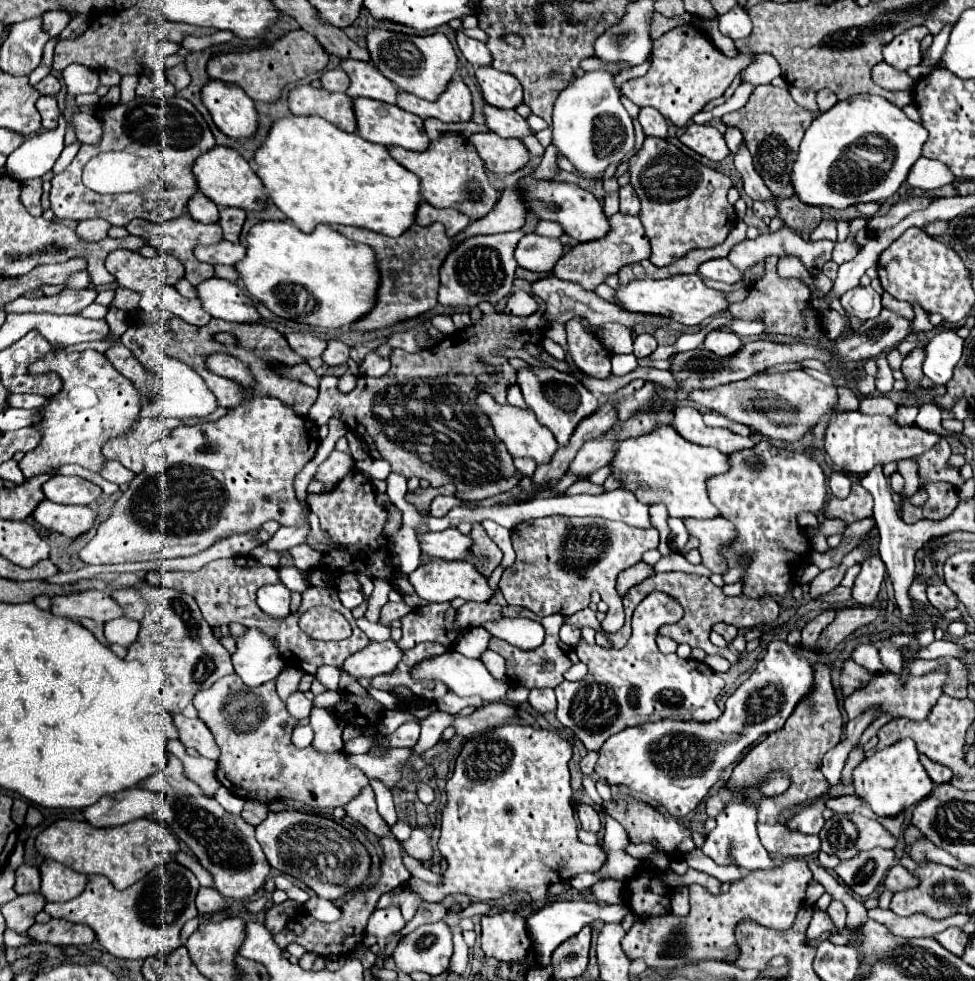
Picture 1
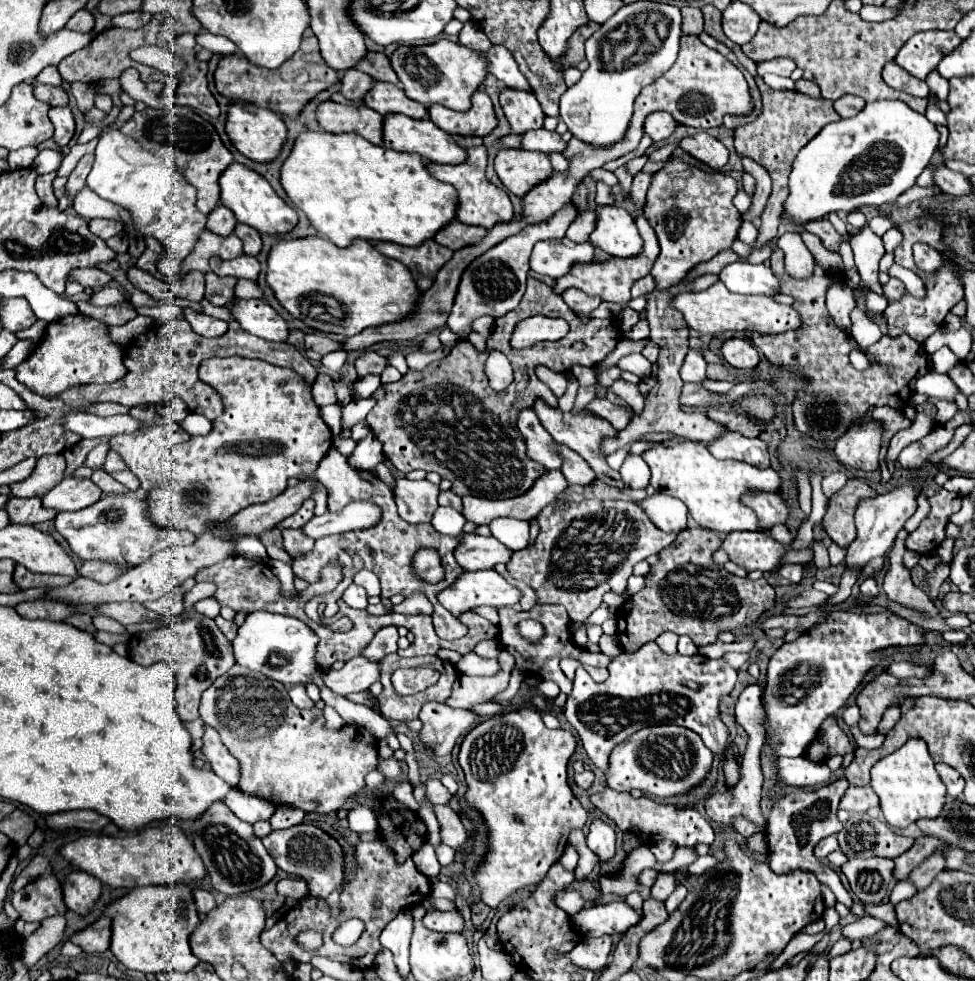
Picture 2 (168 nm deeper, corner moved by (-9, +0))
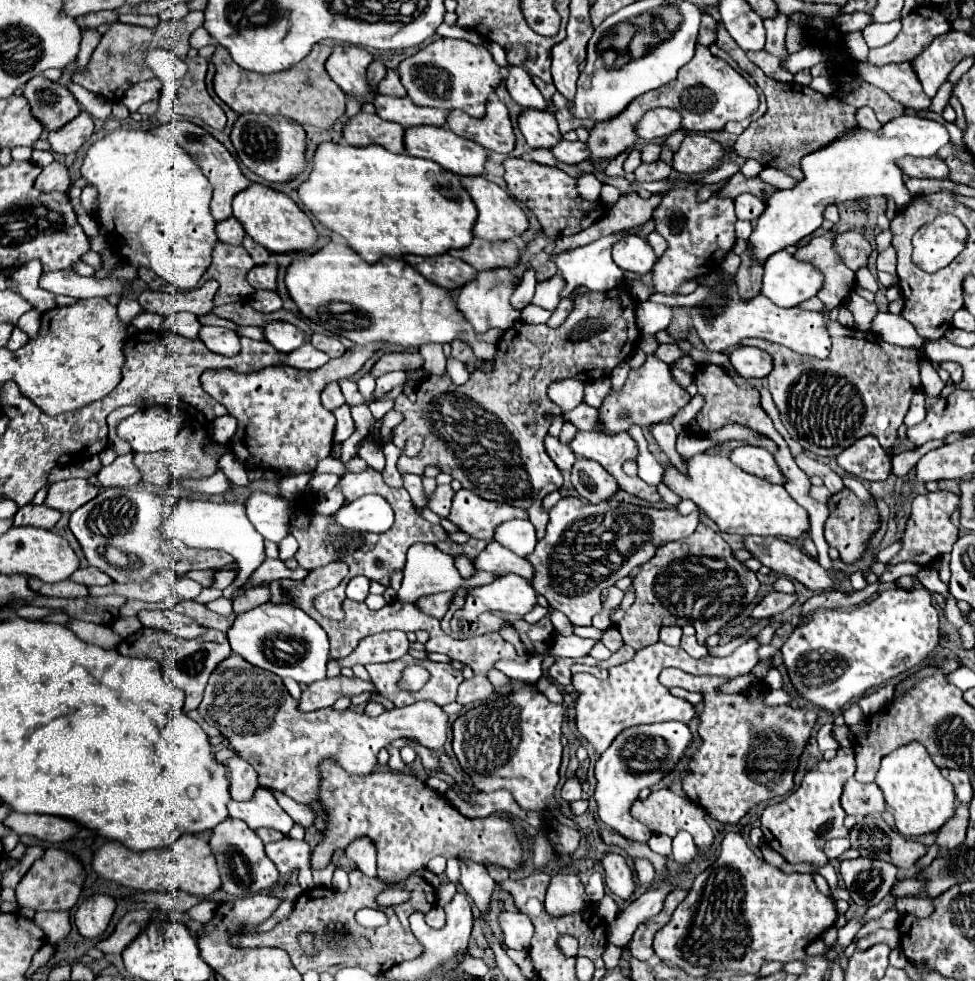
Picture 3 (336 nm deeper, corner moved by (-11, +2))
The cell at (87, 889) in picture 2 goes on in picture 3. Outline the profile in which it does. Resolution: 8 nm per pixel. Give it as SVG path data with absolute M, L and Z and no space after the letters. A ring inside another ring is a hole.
M108 894L90 896L76 910L74 924L78 926L78 932L84 938L102 936L110 924L114 908L116 908L116 902L112 896L108 896Z

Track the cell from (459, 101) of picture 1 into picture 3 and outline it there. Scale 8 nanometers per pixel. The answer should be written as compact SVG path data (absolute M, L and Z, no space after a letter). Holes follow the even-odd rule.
M500 100L488 102L488 112L484 118L472 118L462 110L452 110L448 114L446 128L462 138L478 142L492 152L510 154L516 144L508 108Z

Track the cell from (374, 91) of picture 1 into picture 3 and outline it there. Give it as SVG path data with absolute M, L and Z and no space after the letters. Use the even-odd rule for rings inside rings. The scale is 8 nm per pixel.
M378 94L374 106L376 106L376 112L382 120L398 122L404 128L412 128L412 126L446 126L446 116L448 116L446 110L416 106L408 96L394 98L394 96Z

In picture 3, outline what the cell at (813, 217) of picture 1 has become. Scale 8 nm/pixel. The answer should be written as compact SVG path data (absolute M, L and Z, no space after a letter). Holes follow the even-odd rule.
M860 232L838 234L836 250L842 256L842 260L850 266L850 270L854 270L854 272L858 272L858 268L868 266L868 258L872 254L870 242Z

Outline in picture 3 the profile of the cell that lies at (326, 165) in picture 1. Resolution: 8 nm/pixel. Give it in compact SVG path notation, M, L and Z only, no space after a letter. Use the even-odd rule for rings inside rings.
M346 142L320 144L314 154L314 170L300 186L298 196L326 228L340 234L350 244L350 248L354 248L370 264L376 264L382 256L440 256L450 250L466 248L472 244L472 228L478 218L476 204L462 188L460 178L454 172L448 172L436 162L424 158L392 154L382 146L356 148Z

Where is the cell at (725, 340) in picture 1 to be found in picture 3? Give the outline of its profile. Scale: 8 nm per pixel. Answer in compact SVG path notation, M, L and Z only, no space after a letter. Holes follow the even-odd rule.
M738 346L730 354L734 370L744 378L766 378L772 372L772 356L760 348Z

